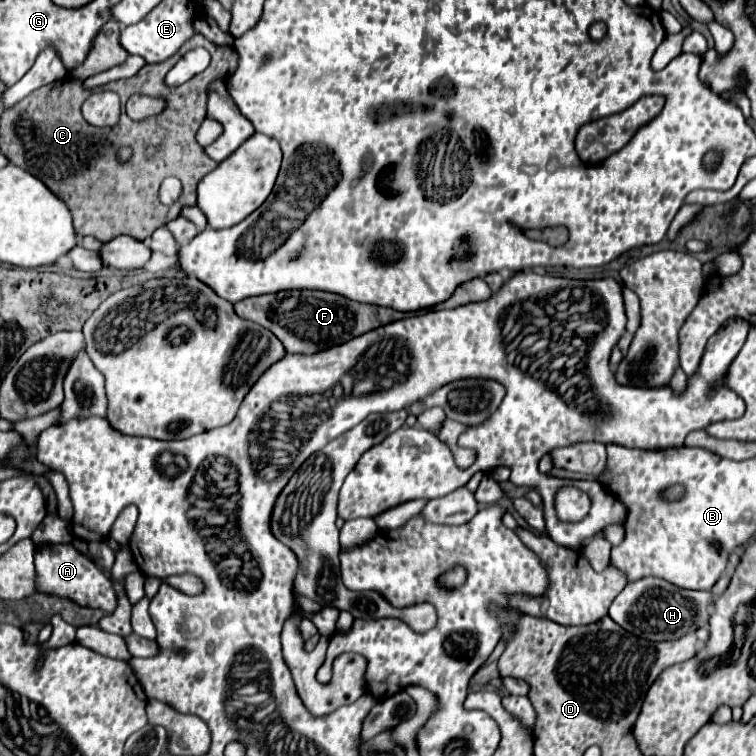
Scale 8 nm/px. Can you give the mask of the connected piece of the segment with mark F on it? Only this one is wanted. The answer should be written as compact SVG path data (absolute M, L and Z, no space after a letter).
M289 289L285 293L247 297L245 301L237 301L233 307L239 317L255 321L261 327L269 329L291 353L315 353L409 315L403 315L401 311L389 307L349 301L347 297L341 297L337 293L325 293L319 289Z

